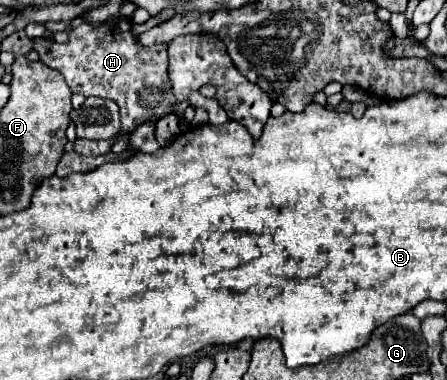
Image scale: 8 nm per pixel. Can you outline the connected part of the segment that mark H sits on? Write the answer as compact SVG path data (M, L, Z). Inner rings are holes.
M116 16L98 26L82 22L78 28L70 30L66 44L48 38L32 38L32 48L38 52L42 64L64 74L74 94L114 100L120 106L122 132L132 132L146 120L170 114L176 104L166 72L166 44L142 46L138 34L132 32L130 18Z

